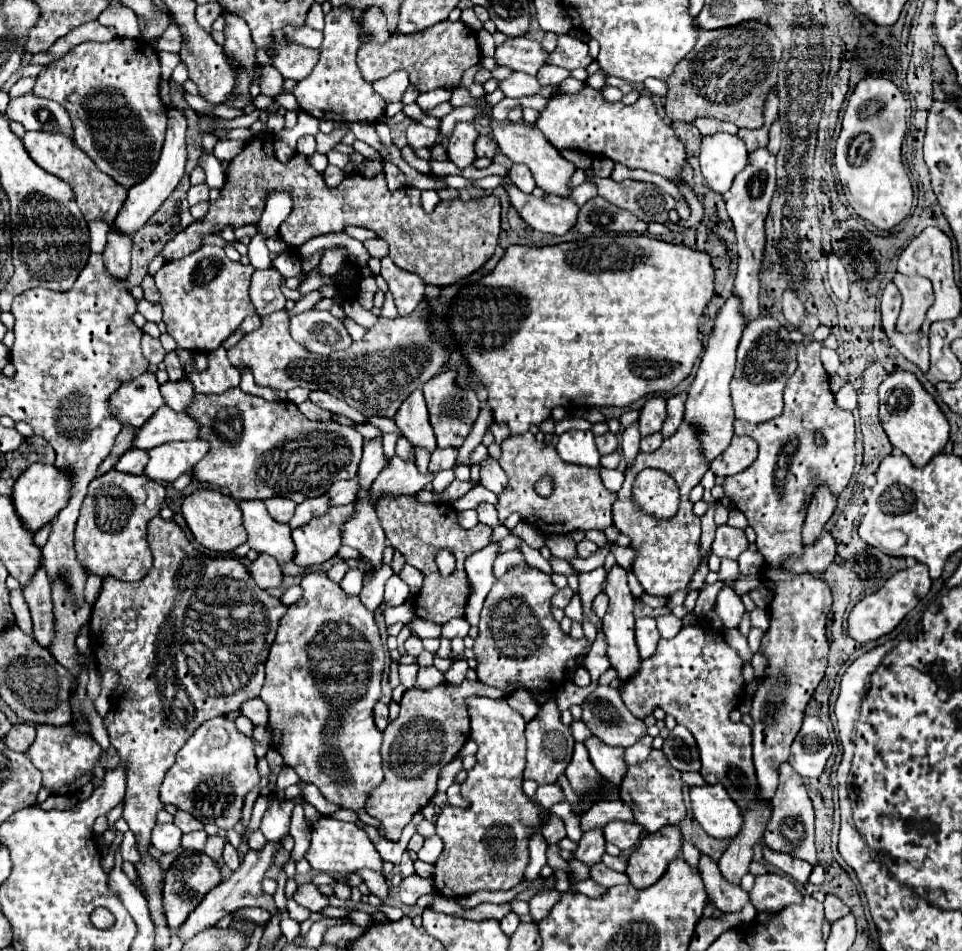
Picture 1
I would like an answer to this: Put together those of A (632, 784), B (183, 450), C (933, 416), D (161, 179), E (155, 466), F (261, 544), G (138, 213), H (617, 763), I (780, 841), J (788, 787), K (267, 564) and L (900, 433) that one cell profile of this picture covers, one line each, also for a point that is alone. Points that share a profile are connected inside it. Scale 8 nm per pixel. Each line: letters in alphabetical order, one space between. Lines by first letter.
A
B E
C L
D G
F
H
I J
K

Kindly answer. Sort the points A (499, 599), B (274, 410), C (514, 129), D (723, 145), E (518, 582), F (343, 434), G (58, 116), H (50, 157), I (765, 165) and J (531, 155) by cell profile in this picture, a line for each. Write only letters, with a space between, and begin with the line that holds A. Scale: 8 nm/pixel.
A E
B F
C J
D
G
H
I

